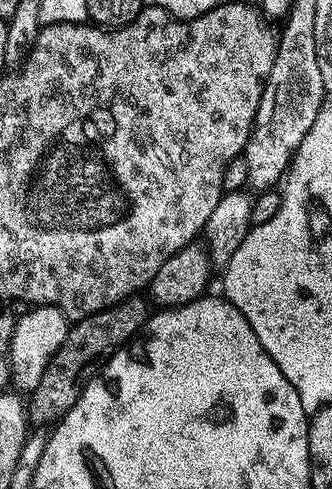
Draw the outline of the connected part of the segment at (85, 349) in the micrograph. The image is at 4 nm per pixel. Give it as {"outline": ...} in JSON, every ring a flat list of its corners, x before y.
{"outline":[[138,294,132,295,127,300,69,325,64,346,60,346,60,350,52,354,48,370,44,370,36,390,28,396,28,420,33,427,34,424,38,427,35,429,46,430,62,420,64,414,68,414,68,410,76,406,76,398,80,398,86,383,101,372,112,354,120,351,141,332,148,319,147,301,142,301,142,298]]}

